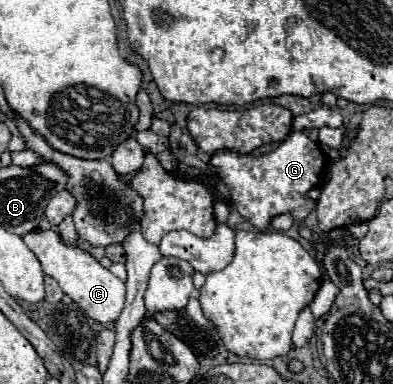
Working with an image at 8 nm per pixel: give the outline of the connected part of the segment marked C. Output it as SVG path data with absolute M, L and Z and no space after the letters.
M32 230L24 236L24 240L26 246L36 254L42 272L52 276L60 284L64 294L68 294L92 320L98 320L100 324L110 324L118 320L126 296L126 284L120 278L116 278L108 268L104 268L98 260L94 260L78 246L66 246L60 234L52 230Z

